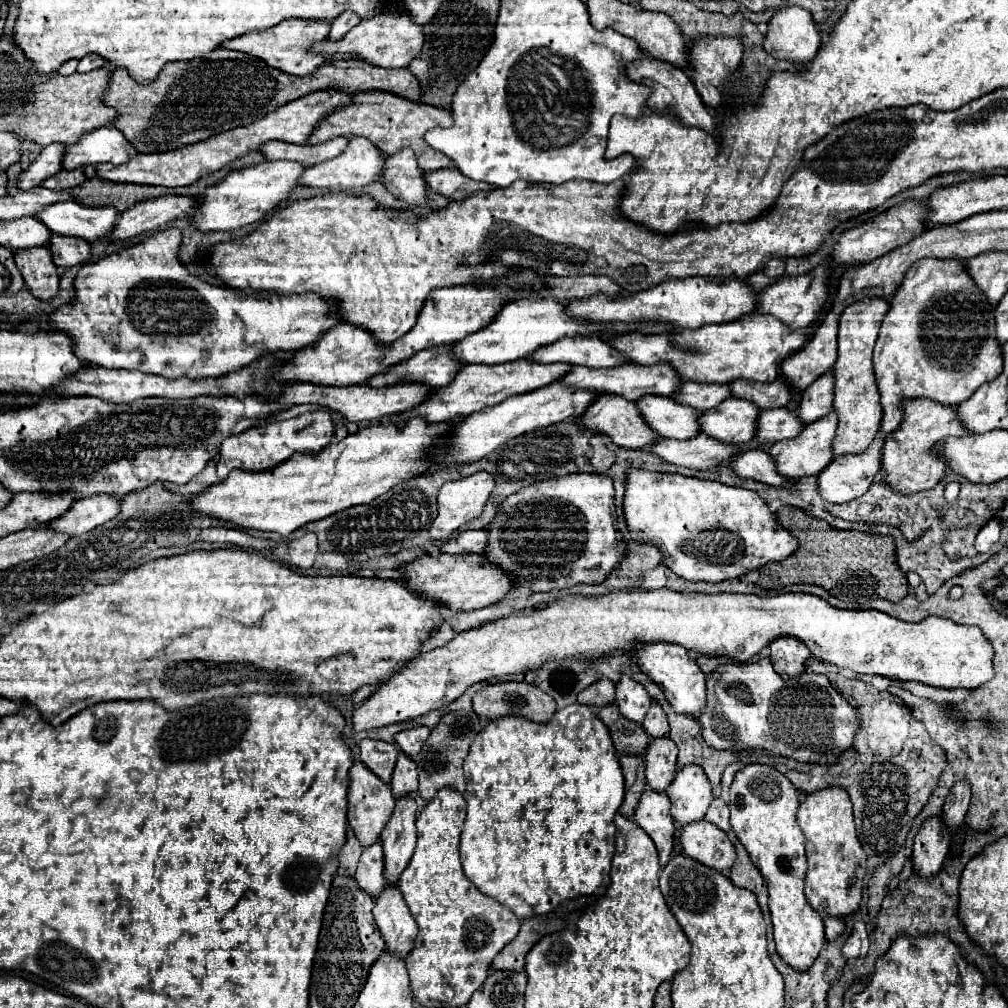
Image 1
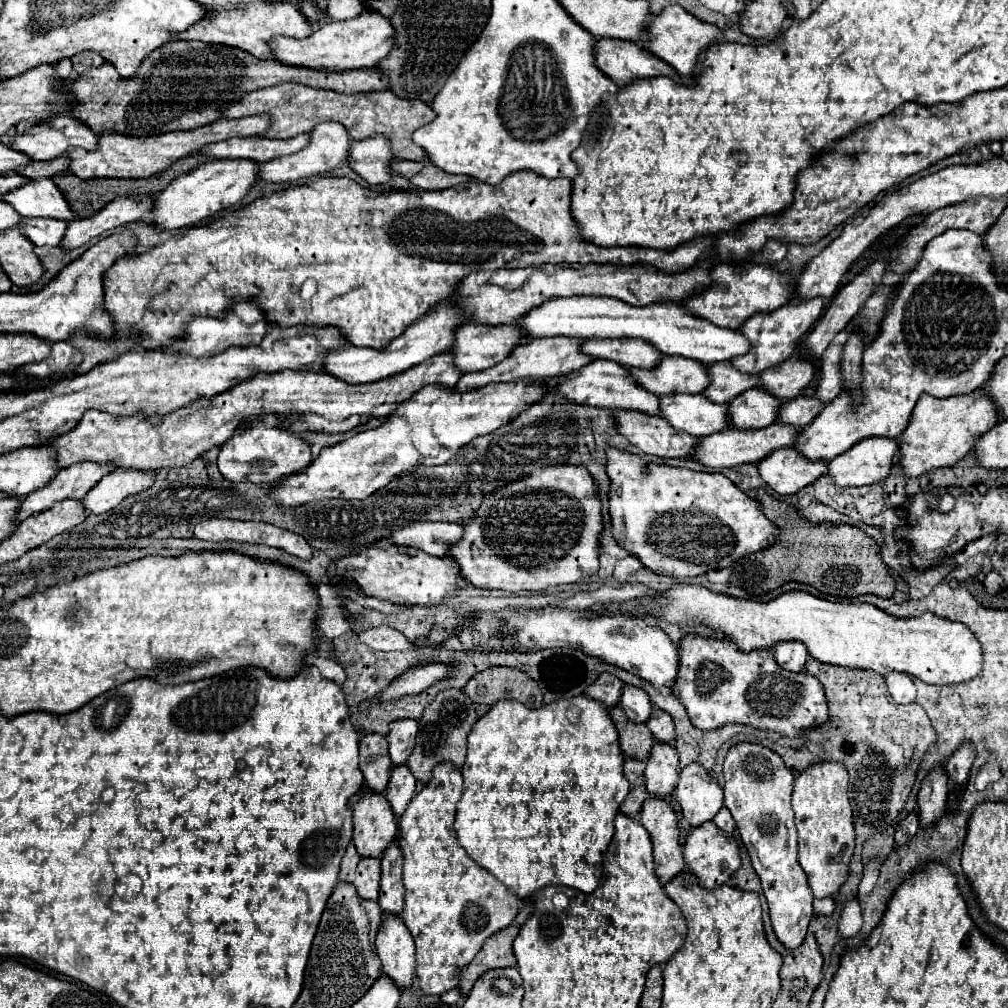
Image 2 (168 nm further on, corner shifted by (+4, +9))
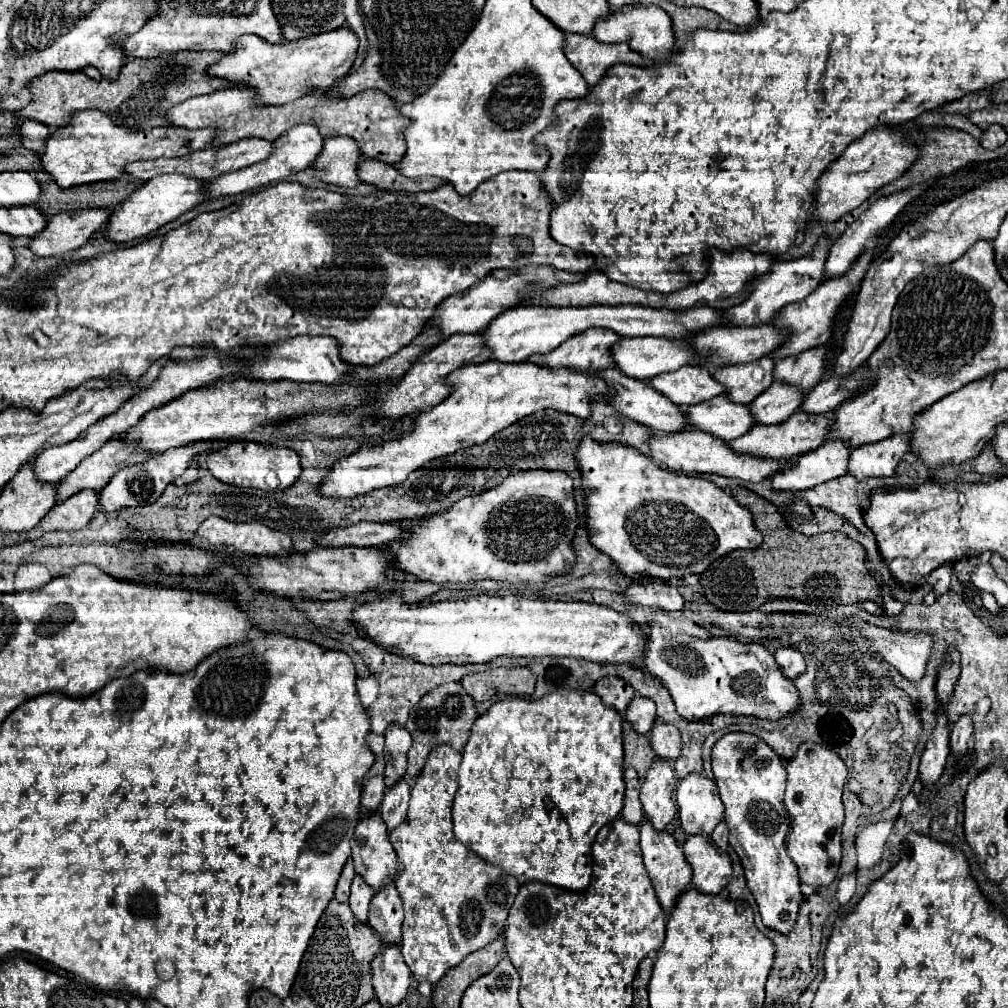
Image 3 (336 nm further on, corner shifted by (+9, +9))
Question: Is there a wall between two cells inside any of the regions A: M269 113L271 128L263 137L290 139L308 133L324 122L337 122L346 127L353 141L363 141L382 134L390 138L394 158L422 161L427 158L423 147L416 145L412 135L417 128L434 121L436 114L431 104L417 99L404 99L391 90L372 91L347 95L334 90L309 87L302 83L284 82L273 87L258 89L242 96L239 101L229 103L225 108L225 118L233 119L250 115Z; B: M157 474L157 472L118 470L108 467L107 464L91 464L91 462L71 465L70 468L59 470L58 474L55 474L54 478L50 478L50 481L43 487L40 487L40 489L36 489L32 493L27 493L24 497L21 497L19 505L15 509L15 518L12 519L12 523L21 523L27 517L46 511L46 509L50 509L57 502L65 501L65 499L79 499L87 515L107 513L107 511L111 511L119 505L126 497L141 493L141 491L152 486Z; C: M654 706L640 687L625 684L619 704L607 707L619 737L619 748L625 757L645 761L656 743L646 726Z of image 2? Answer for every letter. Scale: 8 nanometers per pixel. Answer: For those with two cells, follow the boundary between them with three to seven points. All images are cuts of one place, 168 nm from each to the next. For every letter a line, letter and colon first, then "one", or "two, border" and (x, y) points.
A: one
B: two, border (115, 470), (108, 472), (80, 500)
C: two, border (619, 704), (621, 710), (632, 721), (645, 724)

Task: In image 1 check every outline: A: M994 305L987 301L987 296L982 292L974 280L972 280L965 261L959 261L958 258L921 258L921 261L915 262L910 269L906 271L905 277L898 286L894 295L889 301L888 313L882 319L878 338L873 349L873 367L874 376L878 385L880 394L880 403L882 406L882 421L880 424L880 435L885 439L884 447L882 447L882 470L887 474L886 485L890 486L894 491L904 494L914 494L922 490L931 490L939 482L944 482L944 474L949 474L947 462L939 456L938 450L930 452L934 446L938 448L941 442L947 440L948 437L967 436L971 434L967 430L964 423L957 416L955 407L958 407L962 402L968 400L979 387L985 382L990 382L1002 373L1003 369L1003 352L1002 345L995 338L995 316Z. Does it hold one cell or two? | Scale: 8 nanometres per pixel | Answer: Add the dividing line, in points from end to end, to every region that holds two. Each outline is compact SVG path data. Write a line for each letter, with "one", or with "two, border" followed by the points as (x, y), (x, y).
A: two, border (954, 407), (928, 397), (908, 399), (902, 405), (902, 418), (899, 426), (884, 438)

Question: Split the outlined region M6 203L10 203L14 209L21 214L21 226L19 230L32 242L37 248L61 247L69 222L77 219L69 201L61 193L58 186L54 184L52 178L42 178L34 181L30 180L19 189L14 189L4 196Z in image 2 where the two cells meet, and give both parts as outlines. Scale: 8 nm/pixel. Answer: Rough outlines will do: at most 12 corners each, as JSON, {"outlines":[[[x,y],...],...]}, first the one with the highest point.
{"outlines":[[[52,178],[30,180],[4,196],[22,217],[72,222]],[[22,217],[19,230],[37,248],[61,247],[69,222]]]}

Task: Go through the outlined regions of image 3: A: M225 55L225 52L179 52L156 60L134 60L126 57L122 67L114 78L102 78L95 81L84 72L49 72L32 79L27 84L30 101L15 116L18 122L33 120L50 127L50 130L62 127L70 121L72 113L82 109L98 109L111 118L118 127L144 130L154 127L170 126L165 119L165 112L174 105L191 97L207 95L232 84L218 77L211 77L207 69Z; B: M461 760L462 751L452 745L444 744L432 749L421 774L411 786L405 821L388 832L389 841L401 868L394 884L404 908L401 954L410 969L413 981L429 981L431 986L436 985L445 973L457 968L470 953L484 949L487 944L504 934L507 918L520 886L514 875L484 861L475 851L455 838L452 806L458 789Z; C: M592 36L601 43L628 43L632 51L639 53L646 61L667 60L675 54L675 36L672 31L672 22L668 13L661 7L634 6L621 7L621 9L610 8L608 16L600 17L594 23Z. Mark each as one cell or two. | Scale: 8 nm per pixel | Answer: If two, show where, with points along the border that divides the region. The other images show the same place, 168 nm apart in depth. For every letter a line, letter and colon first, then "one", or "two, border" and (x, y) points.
A: one
B: one
C: one

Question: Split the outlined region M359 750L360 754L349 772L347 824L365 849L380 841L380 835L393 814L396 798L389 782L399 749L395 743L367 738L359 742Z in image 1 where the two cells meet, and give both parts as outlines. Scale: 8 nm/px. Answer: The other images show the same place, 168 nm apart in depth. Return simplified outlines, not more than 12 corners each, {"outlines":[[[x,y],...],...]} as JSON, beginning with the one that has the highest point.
{"outlines":[[[367,738],[356,760],[389,784],[397,745]],[[352,765],[347,824],[365,849],[380,841],[396,798]]]}

